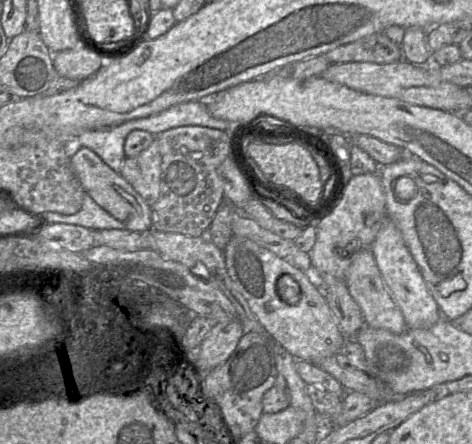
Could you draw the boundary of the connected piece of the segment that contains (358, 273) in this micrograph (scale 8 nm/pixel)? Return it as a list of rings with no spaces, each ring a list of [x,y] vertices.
[[[370,248],[361,249],[352,256],[346,285],[350,295],[360,307],[366,325],[387,329],[395,334],[401,334],[407,330],[404,317],[384,284]]]

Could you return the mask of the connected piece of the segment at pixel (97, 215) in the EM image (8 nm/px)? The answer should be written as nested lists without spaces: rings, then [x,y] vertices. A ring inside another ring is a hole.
[[[84,193],[80,210],[71,215],[63,215],[57,212],[45,212],[38,217],[40,225],[47,224],[71,224],[82,226],[91,230],[124,229],[123,223],[110,215],[99,206],[95,200]]]

